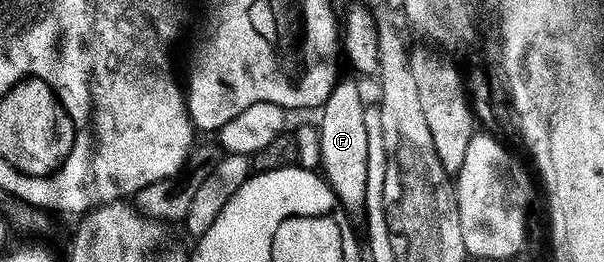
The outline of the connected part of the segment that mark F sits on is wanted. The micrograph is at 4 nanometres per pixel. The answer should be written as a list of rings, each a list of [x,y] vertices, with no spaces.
[[[352,77],[339,78],[338,83],[332,89],[332,93],[328,93],[326,100],[322,102],[320,114],[322,116],[316,119],[320,139],[320,171],[324,176],[330,188],[334,190],[334,195],[342,208],[351,216],[361,216],[366,209],[366,185],[368,183],[368,125],[364,125],[364,117],[366,116],[368,107],[361,103],[360,94],[357,89],[358,79]]]

